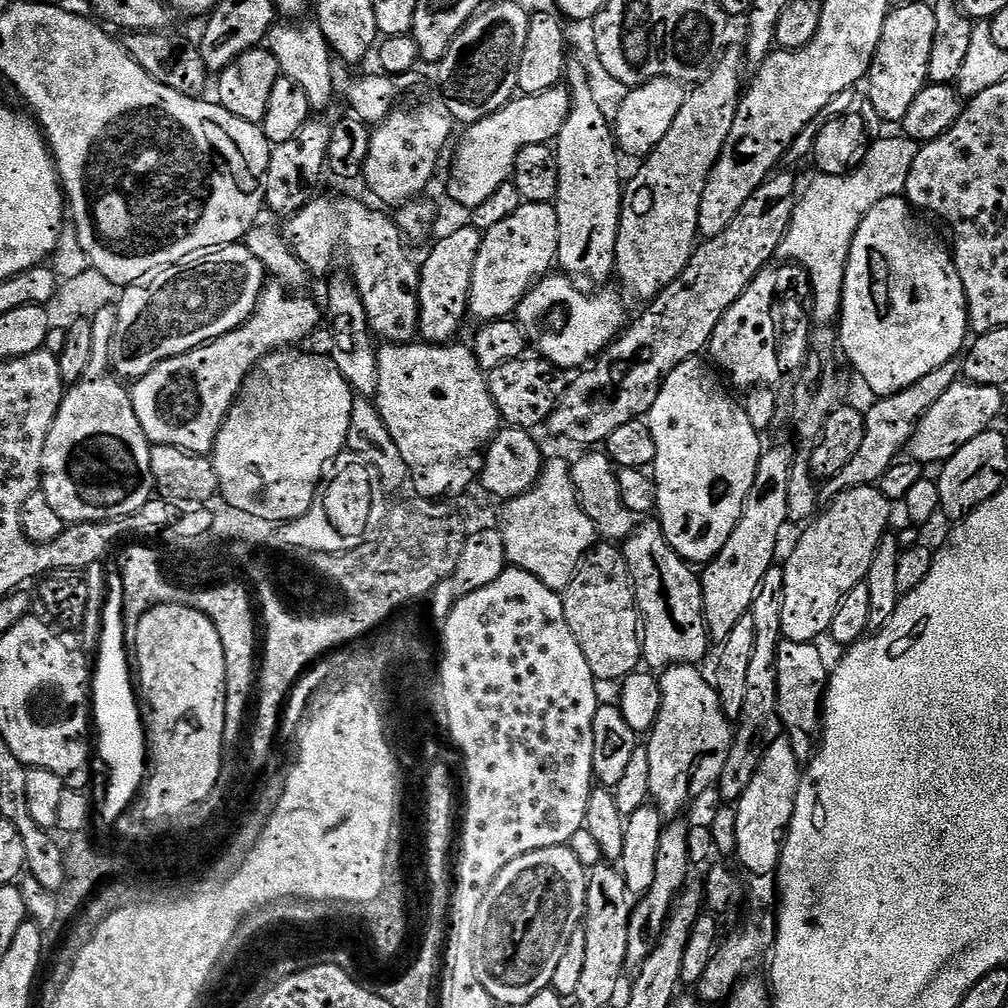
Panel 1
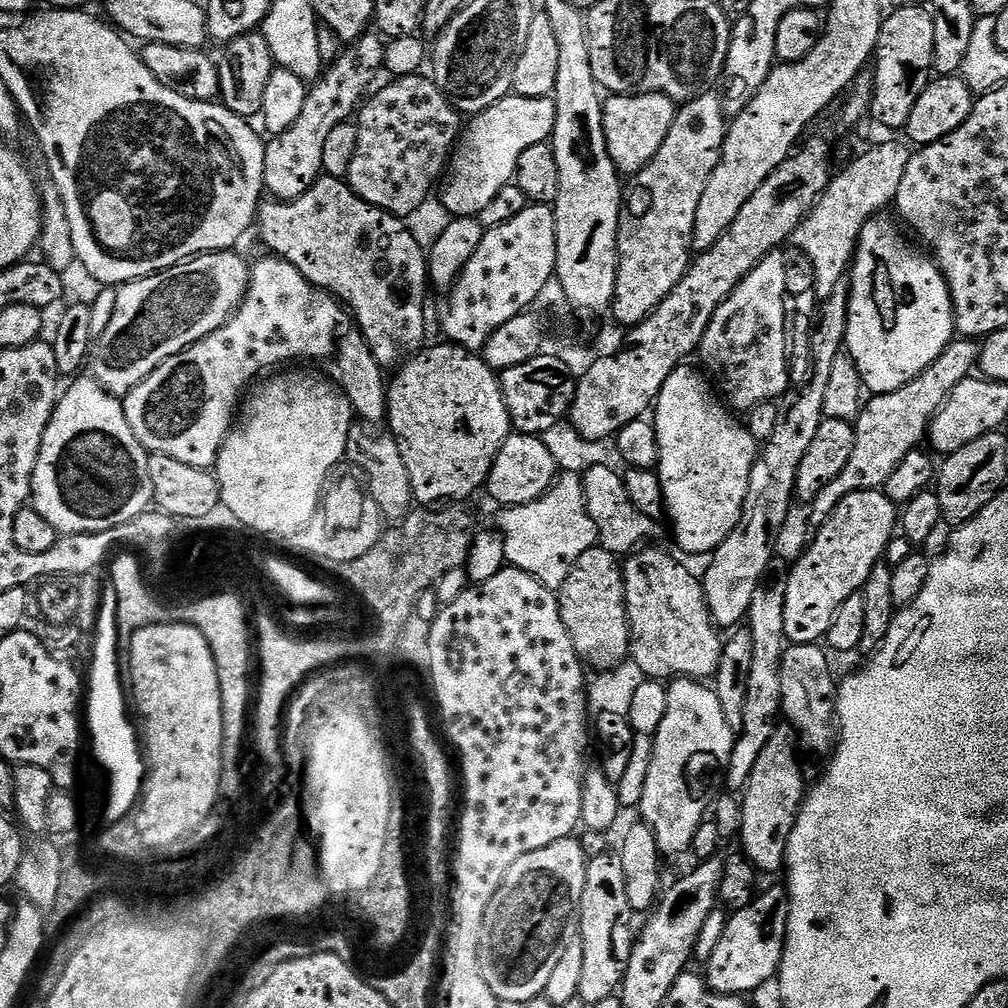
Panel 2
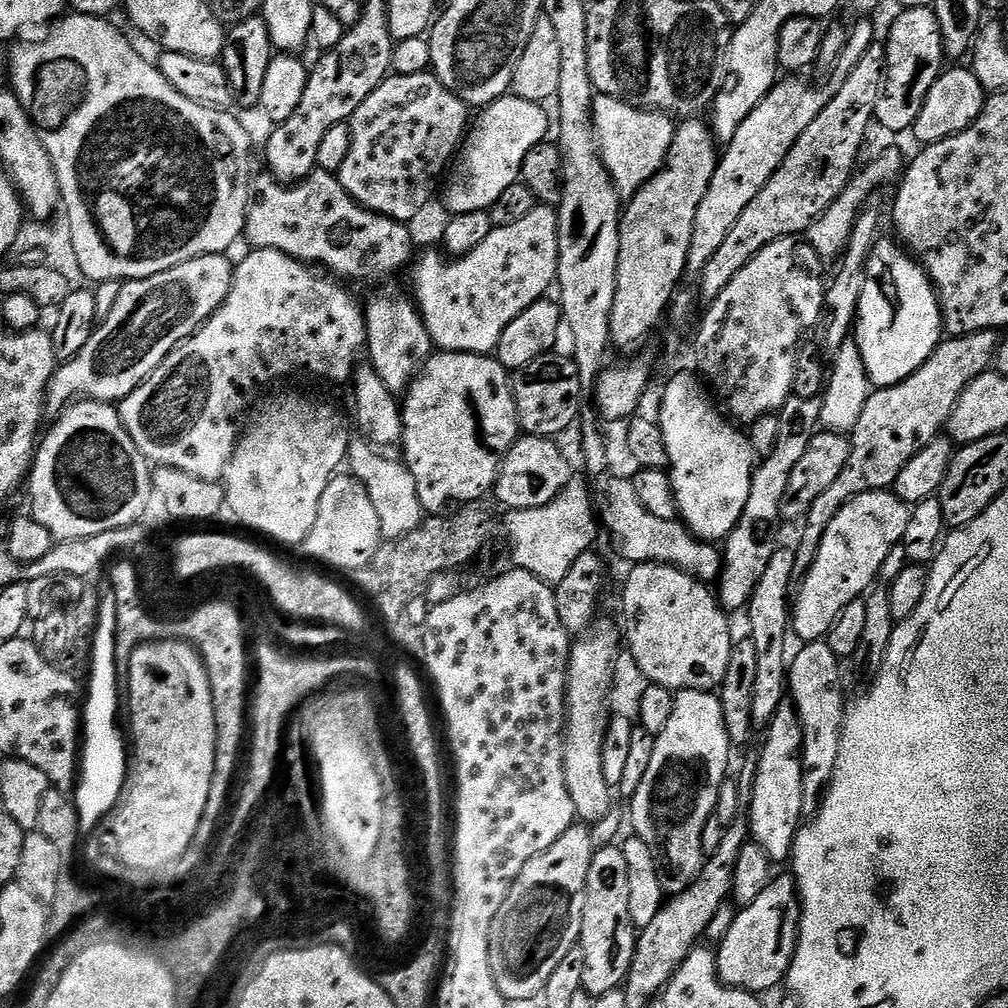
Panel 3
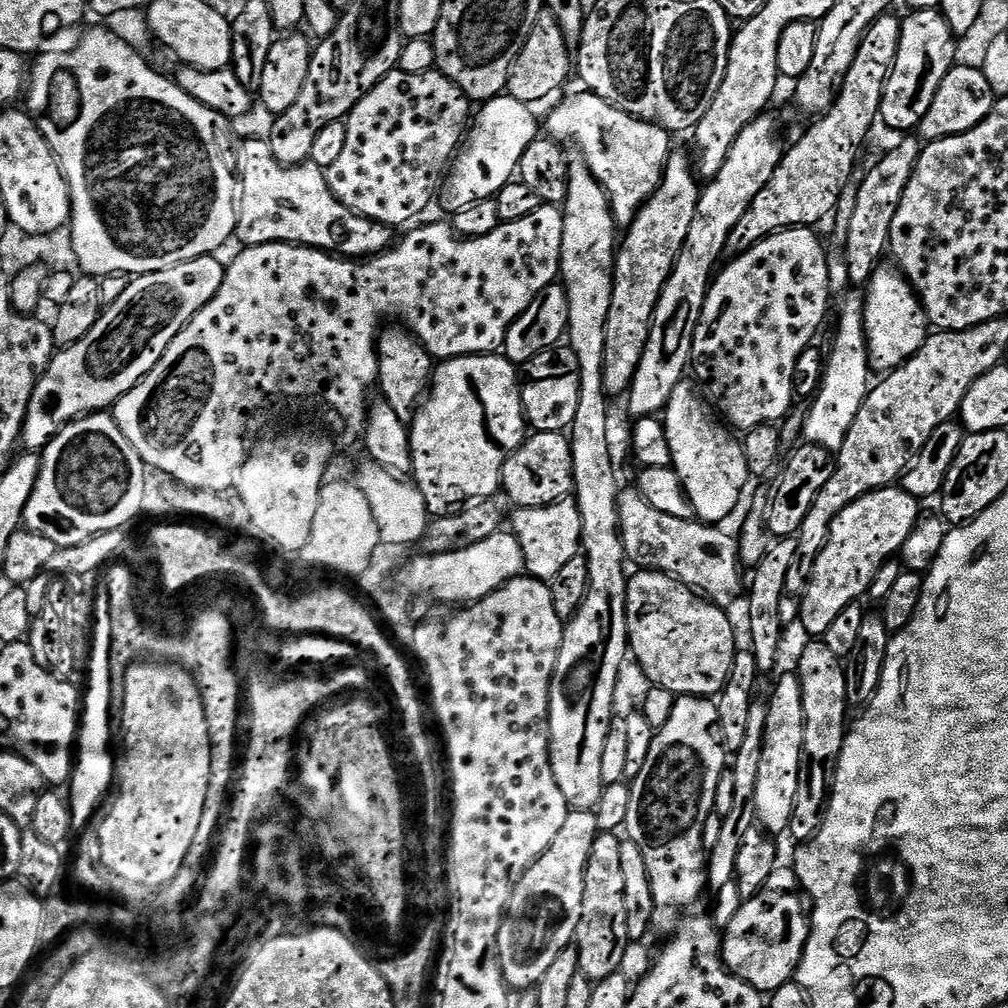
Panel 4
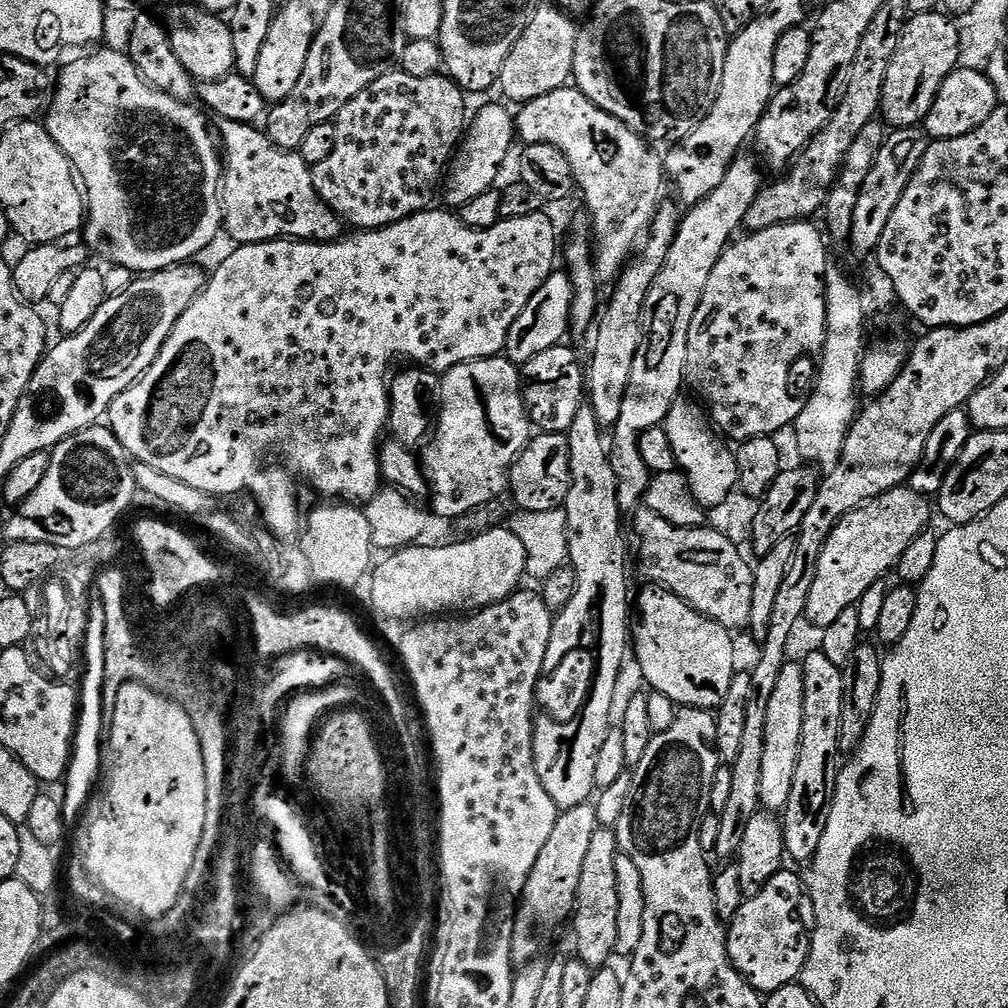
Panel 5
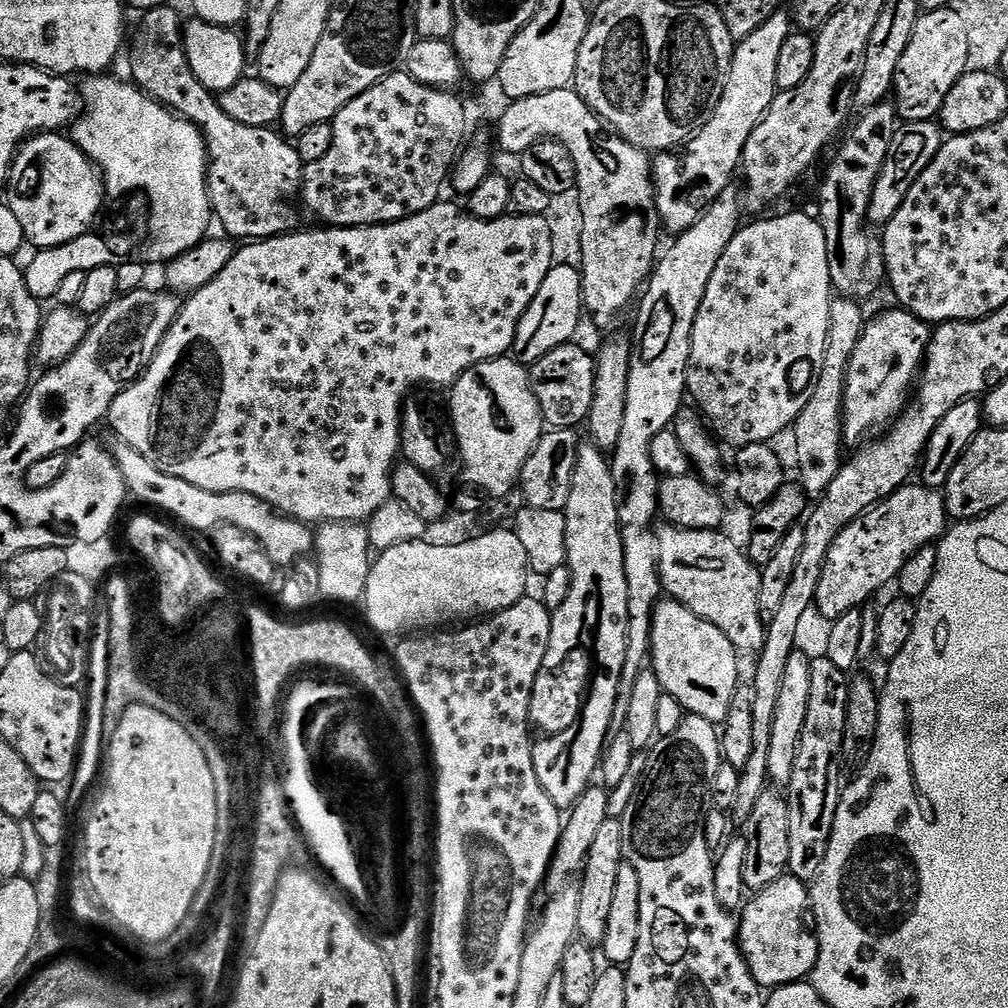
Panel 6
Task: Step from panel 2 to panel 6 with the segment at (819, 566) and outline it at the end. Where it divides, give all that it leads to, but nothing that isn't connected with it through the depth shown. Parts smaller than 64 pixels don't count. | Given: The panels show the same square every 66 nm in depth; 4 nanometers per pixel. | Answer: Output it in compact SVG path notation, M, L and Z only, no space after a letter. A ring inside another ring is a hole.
M909 482L890 494L884 501L859 516L838 538L834 538L834 546L830 546L830 554L824 563L822 578L816 587L815 606L830 621L837 620L842 614L857 611L875 595L876 591L891 585L906 566L906 562L918 550L935 545L943 537L949 527L950 517L944 505L943 495L937 489L926 488L923 483Z

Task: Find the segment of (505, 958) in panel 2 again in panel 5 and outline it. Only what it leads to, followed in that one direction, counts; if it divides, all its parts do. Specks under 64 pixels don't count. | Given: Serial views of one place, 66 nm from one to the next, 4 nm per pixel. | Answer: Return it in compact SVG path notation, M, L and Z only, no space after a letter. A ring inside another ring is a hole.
M595 803L579 804L573 808L565 808L560 813L550 836L550 842L542 850L538 862L524 895L518 902L516 929L512 935L512 963L528 964L540 956L544 948L543 928L556 928L573 919L578 894L578 882L582 878L582 864L586 862L586 853L590 850L590 842L594 839L596 829L601 827L596 813Z

